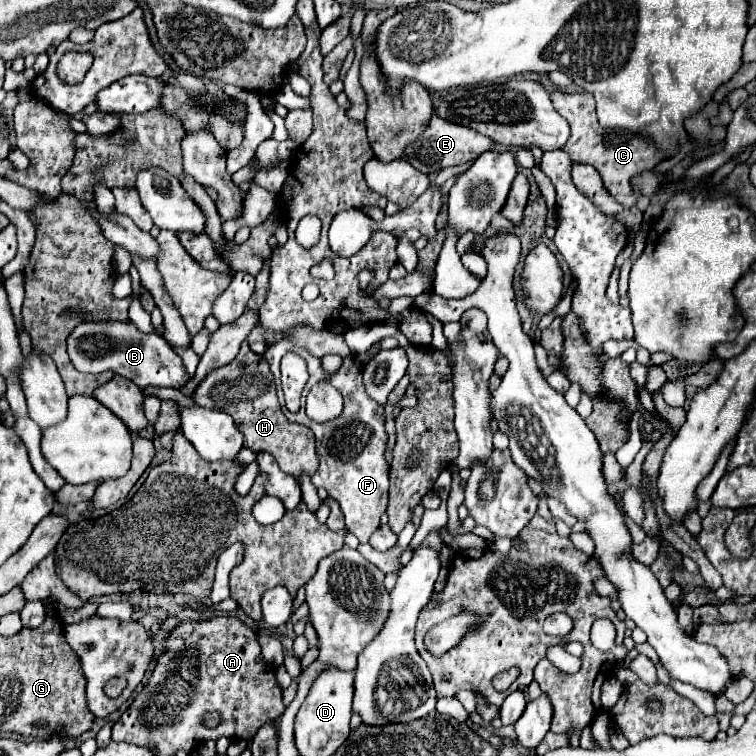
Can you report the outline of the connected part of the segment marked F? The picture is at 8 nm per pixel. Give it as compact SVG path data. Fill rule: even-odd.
M290 339L288 341L280 341L278 345L266 349L264 357L270 363L270 369L272 369L274 379L276 379L276 391L282 413L290 422L308 425L314 431L314 435L316 435L316 451L318 451L320 467L318 467L316 475L312 477L312 485L314 487L324 487L328 491L328 495L334 501L338 501L338 505L340 505L340 509L344 513L344 519L346 519L346 529L350 533L354 533L360 543L368 543L370 535L380 525L382 513L386 511L386 503L388 503L388 465L386 465L386 459L384 459L384 449L386 449L384 407L374 403L374 399L370 399L366 395L362 373L360 373L362 365L356 363L354 357L346 357L344 359L344 365L342 365L340 373L330 377L330 383L344 395L344 411L340 413L340 417L336 417L336 419L332 419L328 423L316 423L316 421L310 421L306 417L305 405L308 389L314 383L324 379L324 371L322 371L320 359L310 355L310 351L306 351L304 347L296 347L294 343L290 343ZM292 349L300 357L306 359L308 373L310 373L310 381L306 383L306 389L302 392L302 405L298 413L290 413L285 407L285 398L280 380L280 361Z

